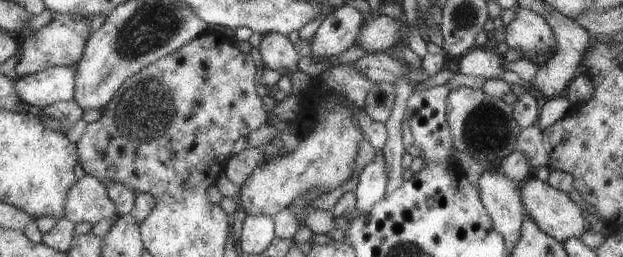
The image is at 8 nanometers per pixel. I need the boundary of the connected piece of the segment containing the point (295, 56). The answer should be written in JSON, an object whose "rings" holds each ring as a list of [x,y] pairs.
{"rings":[[[268,32],[262,35],[262,39],[259,45],[259,50],[262,56],[262,62],[264,67],[277,70],[282,75],[291,76],[296,70],[298,70],[297,62],[301,58],[298,45],[291,43],[291,40],[287,35],[281,33]]]}

